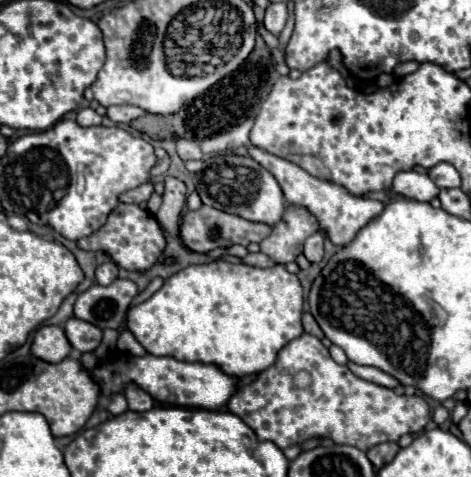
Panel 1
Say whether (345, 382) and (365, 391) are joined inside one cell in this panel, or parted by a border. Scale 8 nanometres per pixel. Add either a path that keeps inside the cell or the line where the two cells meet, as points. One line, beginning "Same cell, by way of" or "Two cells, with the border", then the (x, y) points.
Same cell, by way of (349, 390), (362, 387)

